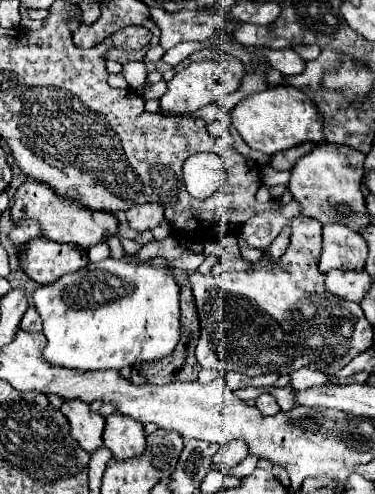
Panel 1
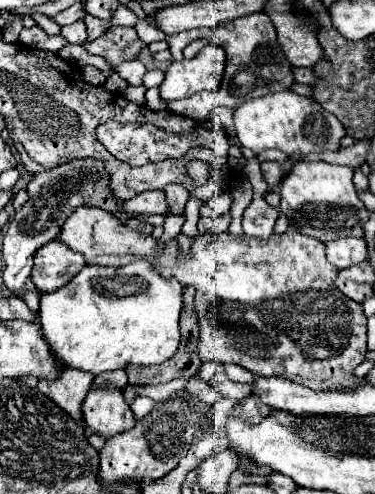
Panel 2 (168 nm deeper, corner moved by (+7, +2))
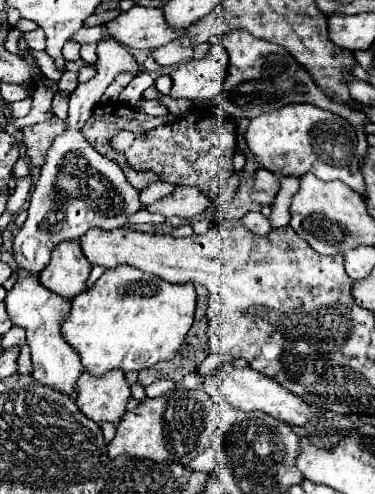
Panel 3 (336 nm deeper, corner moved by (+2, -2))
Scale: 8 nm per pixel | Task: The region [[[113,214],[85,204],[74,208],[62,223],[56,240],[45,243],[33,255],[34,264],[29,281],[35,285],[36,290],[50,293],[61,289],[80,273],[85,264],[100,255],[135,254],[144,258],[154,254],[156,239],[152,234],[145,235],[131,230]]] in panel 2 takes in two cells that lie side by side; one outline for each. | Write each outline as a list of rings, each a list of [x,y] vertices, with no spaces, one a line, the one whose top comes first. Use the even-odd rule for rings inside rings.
[[[81,204],[66,216],[56,240],[65,243],[65,246],[73,249],[73,251],[81,253],[87,262],[100,255],[135,254],[144,258],[144,256],[154,254],[156,239],[152,234],[145,235],[131,230],[113,214],[100,207]]]
[[[54,240],[35,251],[33,263],[29,281],[35,285],[36,290],[50,293],[67,285],[88,262],[81,253]]]

